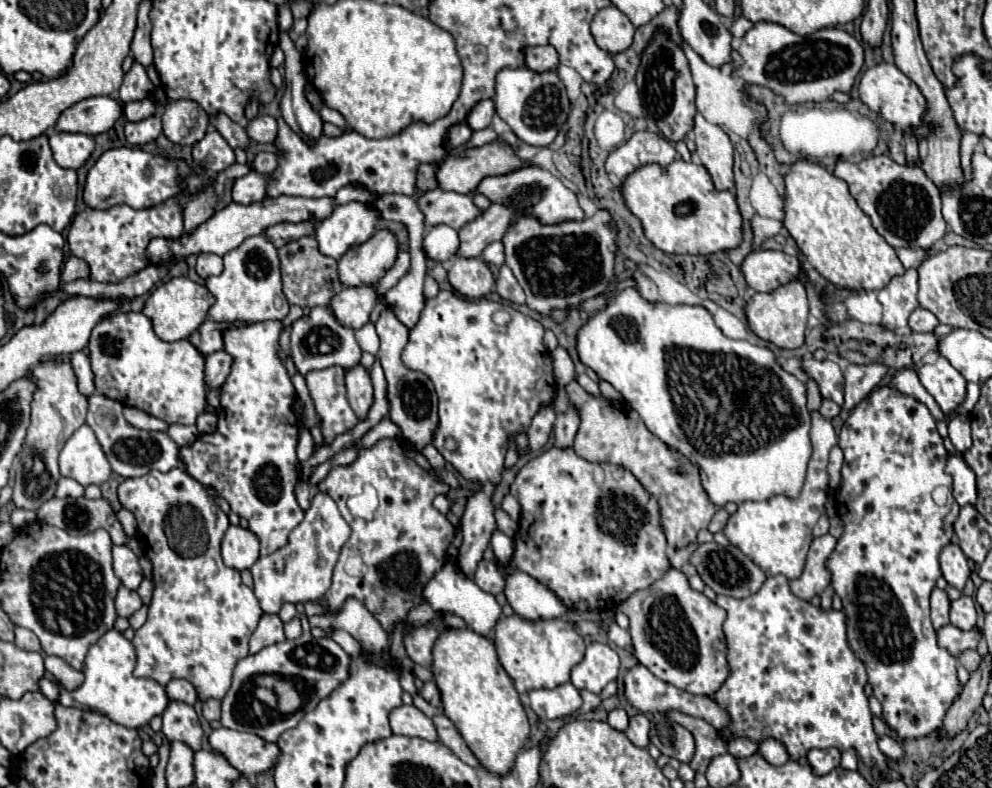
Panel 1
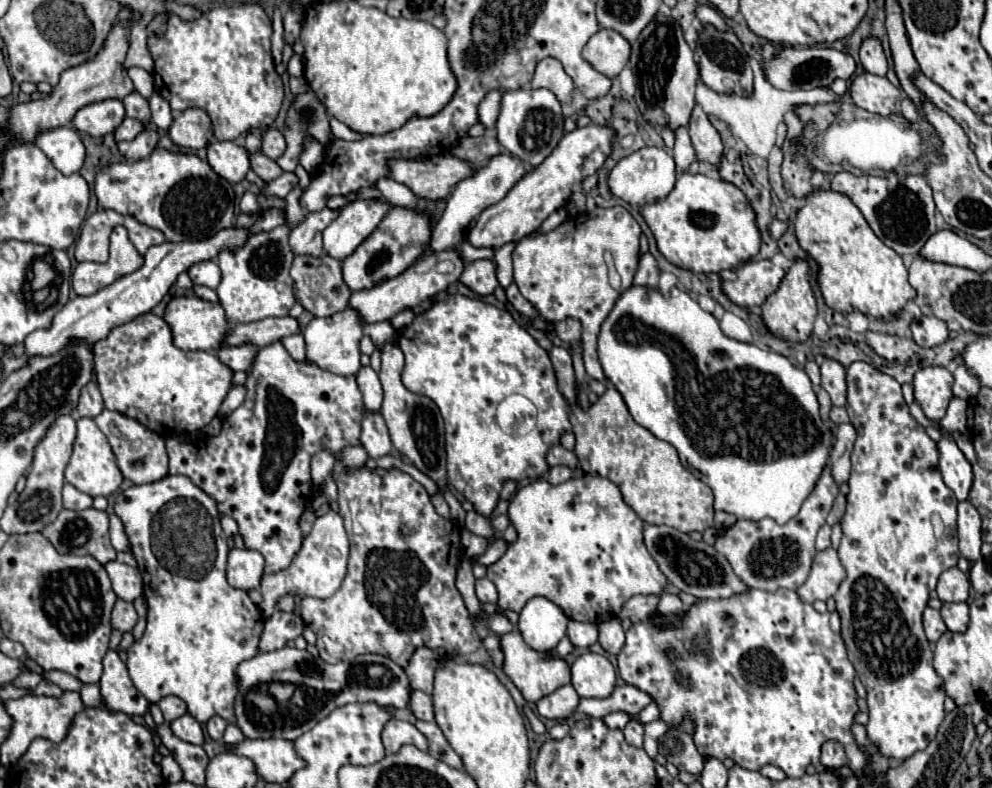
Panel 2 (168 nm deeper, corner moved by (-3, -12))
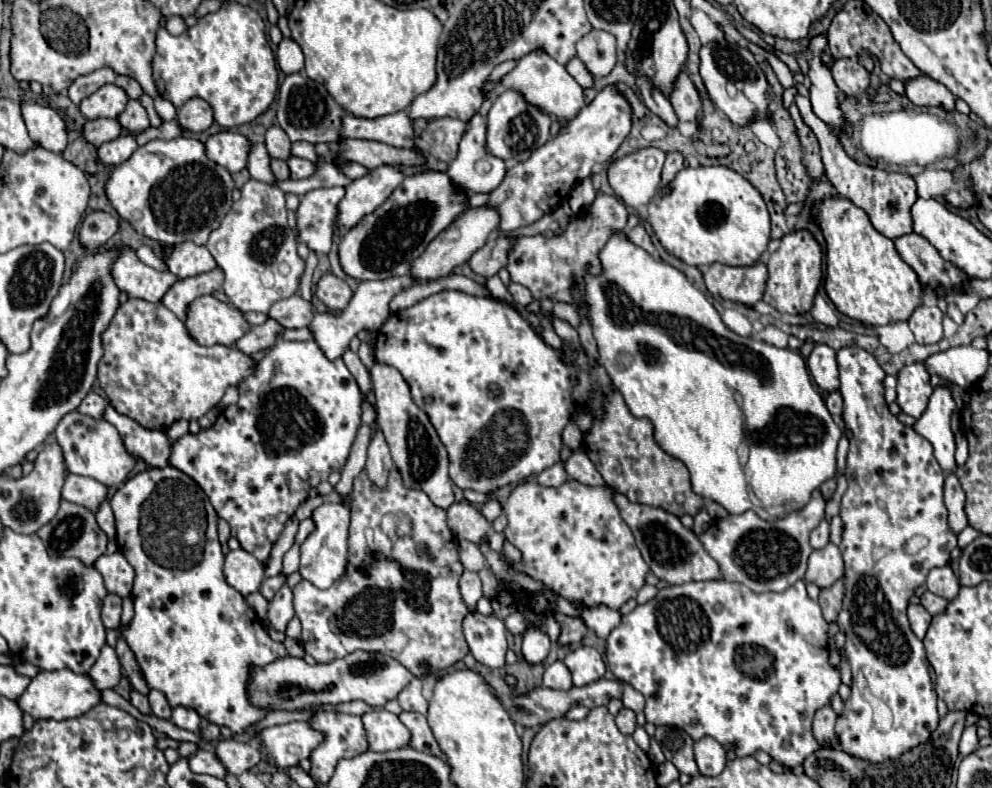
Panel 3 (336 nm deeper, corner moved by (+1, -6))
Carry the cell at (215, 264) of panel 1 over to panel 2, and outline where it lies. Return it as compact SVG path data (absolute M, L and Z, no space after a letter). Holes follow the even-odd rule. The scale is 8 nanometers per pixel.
M207 260L207 262L199 262L195 266L191 266L189 276L193 280L193 284L201 284L207 288L217 288L221 282L221 270L217 266L215 260Z

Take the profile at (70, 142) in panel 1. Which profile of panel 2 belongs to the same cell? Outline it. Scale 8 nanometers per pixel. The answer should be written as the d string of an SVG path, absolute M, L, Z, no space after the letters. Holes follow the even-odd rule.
M61 126L37 136L37 146L61 174L75 174L85 162L85 146L71 126Z

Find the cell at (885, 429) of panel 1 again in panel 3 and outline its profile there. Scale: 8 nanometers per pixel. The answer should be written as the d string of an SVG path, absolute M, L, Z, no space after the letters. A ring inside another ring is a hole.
M847 346L837 350L837 364L839 364L839 380L841 380L841 394L845 400L845 408L843 408L843 418L847 428L853 432L851 438L851 446L849 446L849 454L847 454L847 480L849 480L849 488L841 498L841 518L845 522L845 530L843 530L843 540L841 540L841 554L845 560L845 598L843 598L843 610L839 614L839 628L845 634L845 652L849 658L849 664L853 668L853 686L851 686L851 696L845 700L843 704L843 714L837 716L835 722L835 734L837 734L837 744L833 744L833 748L843 750L855 758L867 760L867 762L885 762L885 760L897 760L903 752L913 750L915 746L923 744L929 740L929 736L933 734L933 730L939 724L939 713L937 710L937 696L935 696L933 671L925 658L925 648L923 642L911 632L905 610L909 606L909 598L913 596L913 590L921 584L925 584L929 570L933 566L945 566L949 562L949 552L957 546L957 536L951 532L949 524L947 524L947 508L943 508L943 470L939 466L939 462L935 460L933 452L931 452L931 444L927 444L927 440L923 440L923 436L919 436L911 426L903 426L887 408L885 398L883 398L883 386L881 380L885 378L883 368L879 368L877 360L863 348L857 346ZM913 538L923 538L927 544L921 546L917 552L909 550L909 540Z

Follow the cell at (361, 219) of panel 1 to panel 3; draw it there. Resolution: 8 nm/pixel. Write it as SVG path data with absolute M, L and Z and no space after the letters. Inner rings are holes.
M377 166L369 170L363 178L353 180L345 190L345 198L339 204L337 216L337 234L355 226L365 214L371 214L381 206L391 192L403 182L403 170L399 166Z

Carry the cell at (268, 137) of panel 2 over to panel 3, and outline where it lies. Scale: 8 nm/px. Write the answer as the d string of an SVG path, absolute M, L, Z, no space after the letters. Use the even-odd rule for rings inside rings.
M271 126L265 134L265 146L269 150L271 158L287 160L291 156L291 140L279 126Z

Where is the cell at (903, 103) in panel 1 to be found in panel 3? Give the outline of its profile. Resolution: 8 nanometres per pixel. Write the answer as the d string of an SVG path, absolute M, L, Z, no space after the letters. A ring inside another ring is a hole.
M839 58L831 66L831 74L841 92L867 92L869 90L869 72L851 58Z

